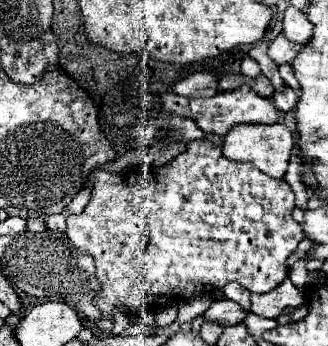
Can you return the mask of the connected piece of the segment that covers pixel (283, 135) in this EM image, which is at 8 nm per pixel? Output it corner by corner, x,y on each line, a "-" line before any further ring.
239,124
229,130
223,144
223,154
235,162
249,162
271,178
283,178
293,150
293,134
285,124

